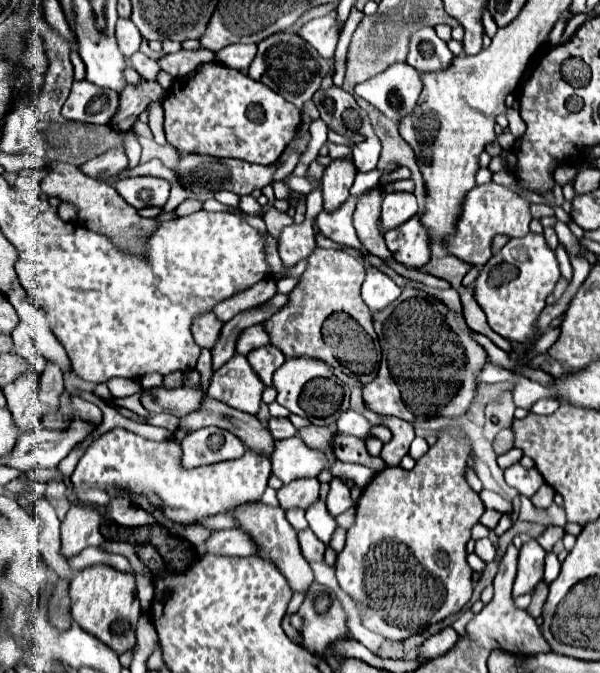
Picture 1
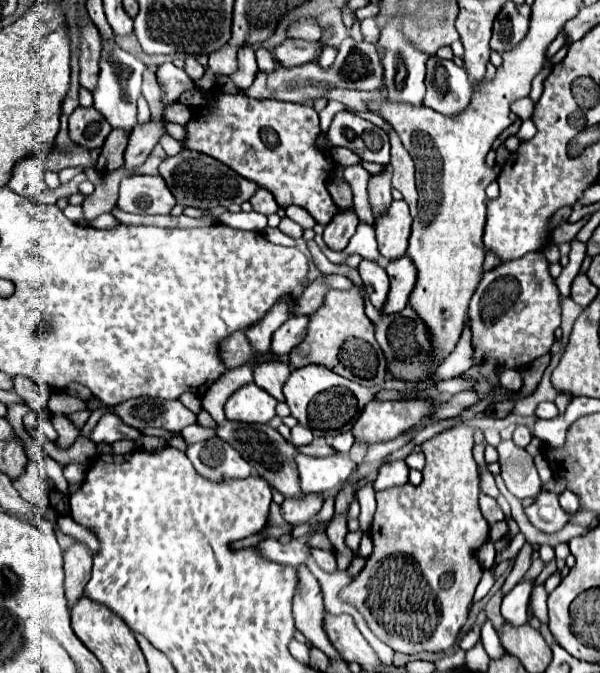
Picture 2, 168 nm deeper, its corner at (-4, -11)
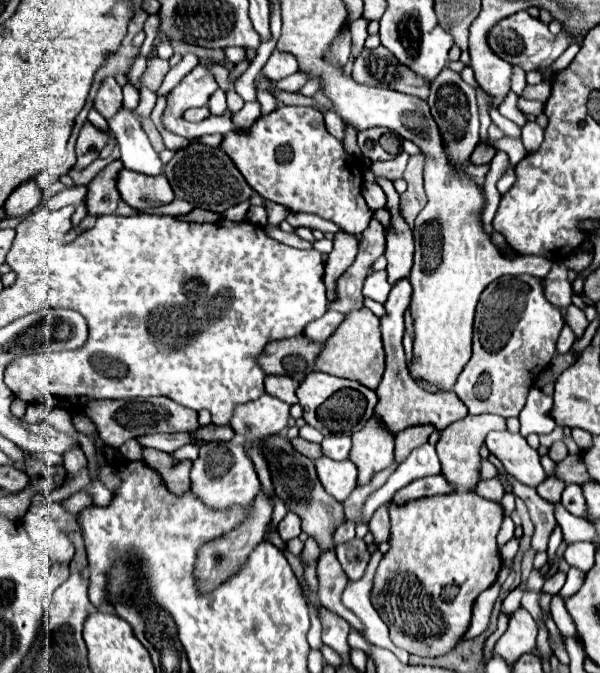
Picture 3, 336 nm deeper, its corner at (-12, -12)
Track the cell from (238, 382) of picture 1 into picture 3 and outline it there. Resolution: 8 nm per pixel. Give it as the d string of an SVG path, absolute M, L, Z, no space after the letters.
M264 394L258 400L240 404L230 420L230 426L238 436L244 438L244 442L250 444L280 434L288 426L288 418L290 406L278 398Z

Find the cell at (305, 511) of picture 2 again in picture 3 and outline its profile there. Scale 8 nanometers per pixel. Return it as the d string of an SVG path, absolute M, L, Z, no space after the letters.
M288 512L288 514L284 516L284 520L280 522L280 526L278 526L278 534L280 534L280 538L282 538L284 542L296 538L296 534L300 534L300 518L298 518L296 514Z

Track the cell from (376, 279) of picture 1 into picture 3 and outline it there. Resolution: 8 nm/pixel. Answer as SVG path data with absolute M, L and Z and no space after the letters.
M380 270L380 272L374 272L374 274L370 274L368 278L366 278L366 282L364 282L364 298L372 298L372 300L376 300L376 302L386 302L386 298L388 298L388 292L390 292L390 284L388 284L388 280L386 280L386 272L384 270Z

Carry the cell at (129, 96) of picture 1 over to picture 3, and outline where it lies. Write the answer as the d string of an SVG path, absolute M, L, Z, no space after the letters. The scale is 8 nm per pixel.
M120 160L108 164L90 184L88 194L84 198L88 216L102 216L102 214L120 214L120 216L134 216L138 214L128 204L120 202L120 194L116 192L116 172L122 170Z

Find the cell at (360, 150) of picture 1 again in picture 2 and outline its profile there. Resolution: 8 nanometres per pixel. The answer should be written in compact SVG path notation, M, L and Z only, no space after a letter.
M340 111L336 113L336 117L332 119L332 125L328 129L328 139L334 147L348 147L354 153L360 155L362 161L370 161L370 163L380 163L380 165L388 165L390 163L390 149L380 149L380 151L370 151L364 141L360 139L362 131L368 131L368 125L356 125L354 121L364 121L362 117L358 117L352 111Z

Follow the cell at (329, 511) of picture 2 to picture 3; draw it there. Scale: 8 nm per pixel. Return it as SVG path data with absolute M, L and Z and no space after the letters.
M312 537L306 540L302 552L304 552L304 562L306 562L306 564L308 564L308 562L318 562L318 558L320 558L320 548L318 548L316 540Z

